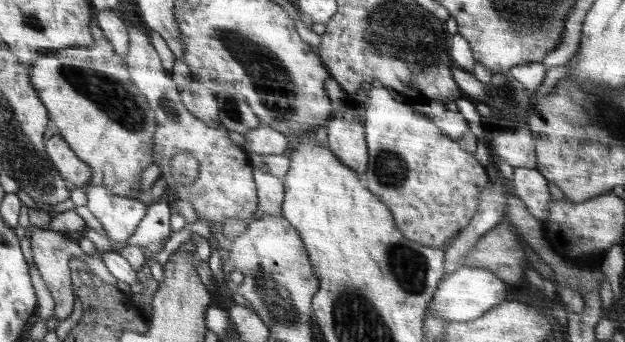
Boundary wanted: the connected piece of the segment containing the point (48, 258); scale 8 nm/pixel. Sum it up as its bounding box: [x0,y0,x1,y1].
[27,227,84,323]

